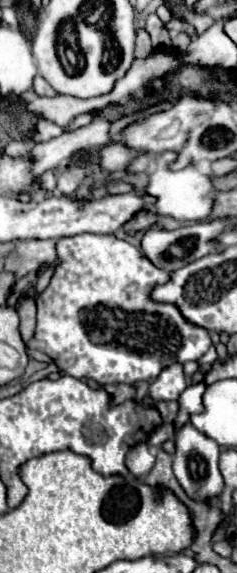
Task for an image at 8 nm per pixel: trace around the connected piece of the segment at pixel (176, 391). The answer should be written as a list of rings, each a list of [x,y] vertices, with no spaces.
[[[171,364],[169,368],[163,368],[161,374],[151,382],[149,394],[153,400],[177,400],[181,392],[187,388],[183,364]]]

